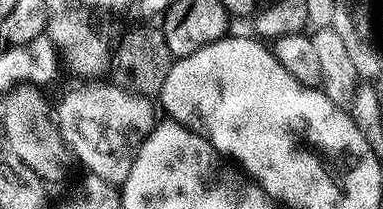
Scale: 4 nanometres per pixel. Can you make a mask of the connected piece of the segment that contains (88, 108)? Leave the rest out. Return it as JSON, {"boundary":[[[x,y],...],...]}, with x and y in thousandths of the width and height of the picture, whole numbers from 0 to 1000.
{"boundary":[[[235,397],[227,426],[183,426],[162,464],[162,488],[146,502],[146,565],[154,617],[175,699],[188,718],[201,785],[225,789],[222,823],[258,842],[282,876],[313,895],[334,856],[334,818],[345,818],[350,751],[360,708],[381,679],[389,646],[415,574],[418,541],[389,459],[355,445],[337,421],[316,426],[308,407],[266,407],[277,397]]]}

